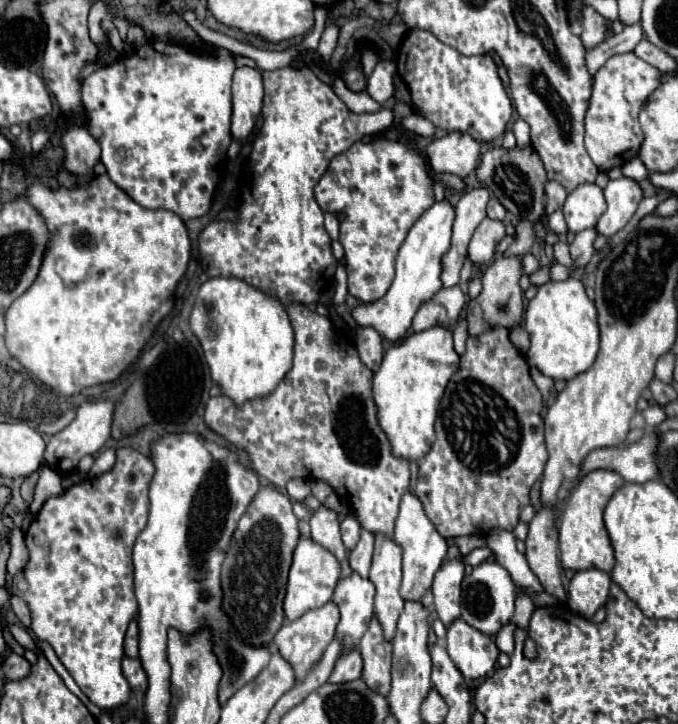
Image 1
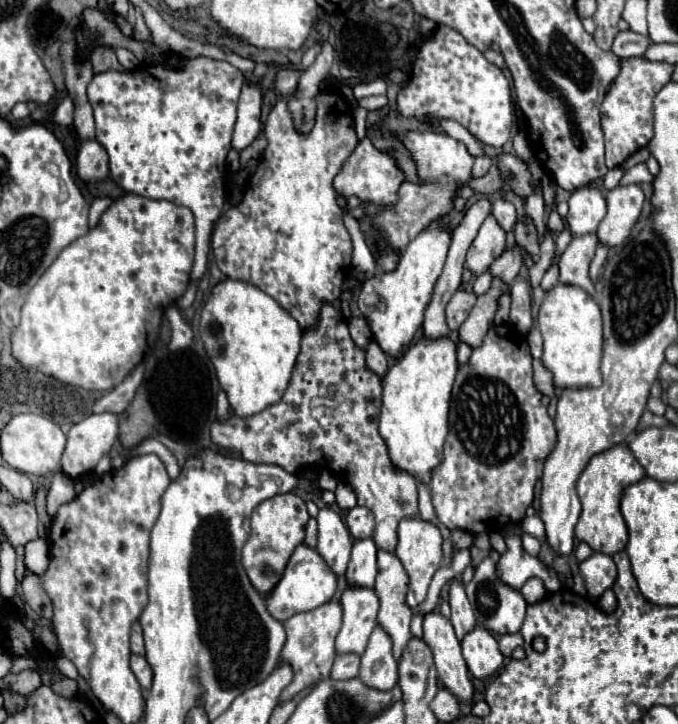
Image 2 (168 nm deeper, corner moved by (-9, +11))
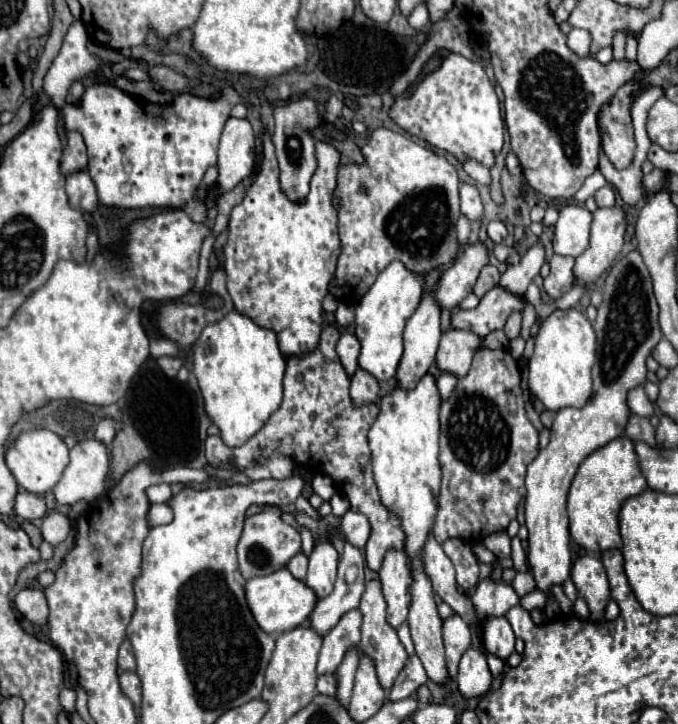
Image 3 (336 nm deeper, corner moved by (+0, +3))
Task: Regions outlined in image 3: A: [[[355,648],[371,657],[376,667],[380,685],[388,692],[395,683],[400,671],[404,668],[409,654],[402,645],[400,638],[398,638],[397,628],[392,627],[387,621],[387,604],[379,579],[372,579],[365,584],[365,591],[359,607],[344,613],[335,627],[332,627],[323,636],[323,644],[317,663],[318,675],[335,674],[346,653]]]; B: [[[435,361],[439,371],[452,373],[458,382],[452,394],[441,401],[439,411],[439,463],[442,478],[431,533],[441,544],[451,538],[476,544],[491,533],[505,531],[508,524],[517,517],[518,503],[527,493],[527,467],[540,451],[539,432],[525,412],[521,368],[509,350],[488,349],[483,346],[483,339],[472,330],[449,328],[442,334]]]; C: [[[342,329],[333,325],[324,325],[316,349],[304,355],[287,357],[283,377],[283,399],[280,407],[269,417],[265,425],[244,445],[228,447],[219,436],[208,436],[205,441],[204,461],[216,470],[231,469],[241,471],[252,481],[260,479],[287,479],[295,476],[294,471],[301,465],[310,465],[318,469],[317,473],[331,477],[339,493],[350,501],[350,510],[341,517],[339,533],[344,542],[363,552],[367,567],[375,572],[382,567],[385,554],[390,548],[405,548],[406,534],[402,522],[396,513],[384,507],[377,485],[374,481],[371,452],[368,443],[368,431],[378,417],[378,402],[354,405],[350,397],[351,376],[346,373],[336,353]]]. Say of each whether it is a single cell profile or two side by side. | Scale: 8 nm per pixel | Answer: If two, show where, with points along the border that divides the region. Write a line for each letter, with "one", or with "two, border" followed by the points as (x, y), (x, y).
A: two, border (356, 608), (362, 615), (358, 648)
B: two, border (483, 346), (475, 351), (469, 368), (458, 378)
C: two, border (350, 510), (361, 512), (369, 522), (369, 537), (362, 551)

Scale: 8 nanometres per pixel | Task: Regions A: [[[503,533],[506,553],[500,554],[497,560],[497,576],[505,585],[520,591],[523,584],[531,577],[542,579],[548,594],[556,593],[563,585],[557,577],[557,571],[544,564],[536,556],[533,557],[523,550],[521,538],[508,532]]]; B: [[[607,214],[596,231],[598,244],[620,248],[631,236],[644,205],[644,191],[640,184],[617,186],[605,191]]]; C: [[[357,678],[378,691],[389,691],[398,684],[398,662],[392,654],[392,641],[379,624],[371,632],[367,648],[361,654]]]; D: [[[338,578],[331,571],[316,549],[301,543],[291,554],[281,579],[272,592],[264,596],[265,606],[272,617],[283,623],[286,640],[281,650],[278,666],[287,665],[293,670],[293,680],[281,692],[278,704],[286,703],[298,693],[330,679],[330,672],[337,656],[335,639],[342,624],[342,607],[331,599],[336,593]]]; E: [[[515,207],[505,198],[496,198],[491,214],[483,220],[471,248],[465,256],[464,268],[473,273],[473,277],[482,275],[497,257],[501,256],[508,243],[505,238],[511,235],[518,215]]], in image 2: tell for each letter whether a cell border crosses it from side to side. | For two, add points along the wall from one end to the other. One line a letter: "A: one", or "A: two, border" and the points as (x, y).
A: one
B: one
C: one
D: two, border (330, 600), (310, 610), (293, 614), (283, 623)
E: two, border (491, 213), (496, 222), (508, 235)

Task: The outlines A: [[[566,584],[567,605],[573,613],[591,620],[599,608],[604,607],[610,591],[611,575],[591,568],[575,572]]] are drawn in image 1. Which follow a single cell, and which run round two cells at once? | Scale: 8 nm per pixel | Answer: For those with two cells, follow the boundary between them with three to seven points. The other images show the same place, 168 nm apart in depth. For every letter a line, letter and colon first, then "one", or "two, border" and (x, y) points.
A: one

